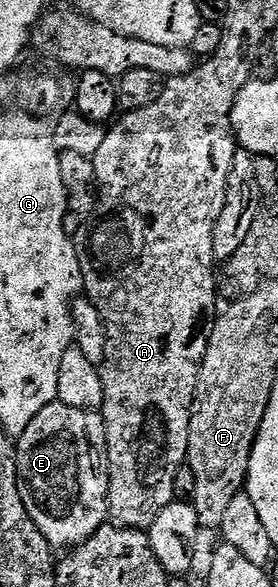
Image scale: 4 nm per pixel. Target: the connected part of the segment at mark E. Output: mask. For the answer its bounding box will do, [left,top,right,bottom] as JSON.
[16,401,109,551]

